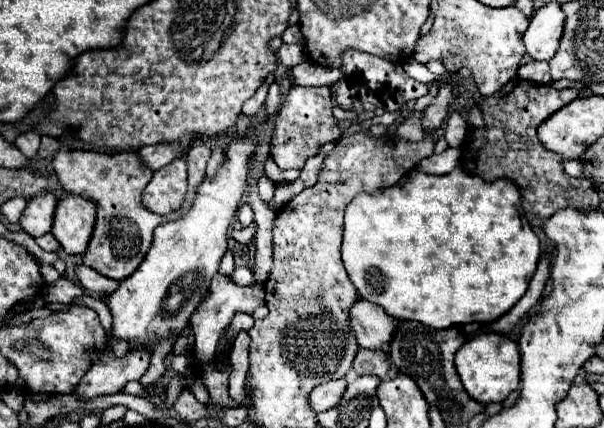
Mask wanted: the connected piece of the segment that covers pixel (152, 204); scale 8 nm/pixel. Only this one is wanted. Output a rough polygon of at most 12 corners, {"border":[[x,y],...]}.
{"border":[[187,155],[155,171],[143,207],[179,211],[187,193]]}

